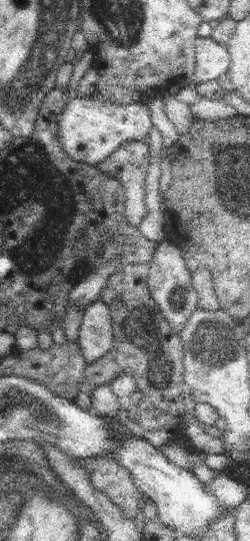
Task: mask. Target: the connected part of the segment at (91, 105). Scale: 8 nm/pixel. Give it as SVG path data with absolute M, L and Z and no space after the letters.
M74 95L58 115L58 139L64 153L72 161L80 161L92 167L102 163L110 153L118 151L118 147L130 139L148 143L148 133L154 127L150 123L150 111L146 105L140 105L138 101L130 105L118 105L100 101L94 95Z

